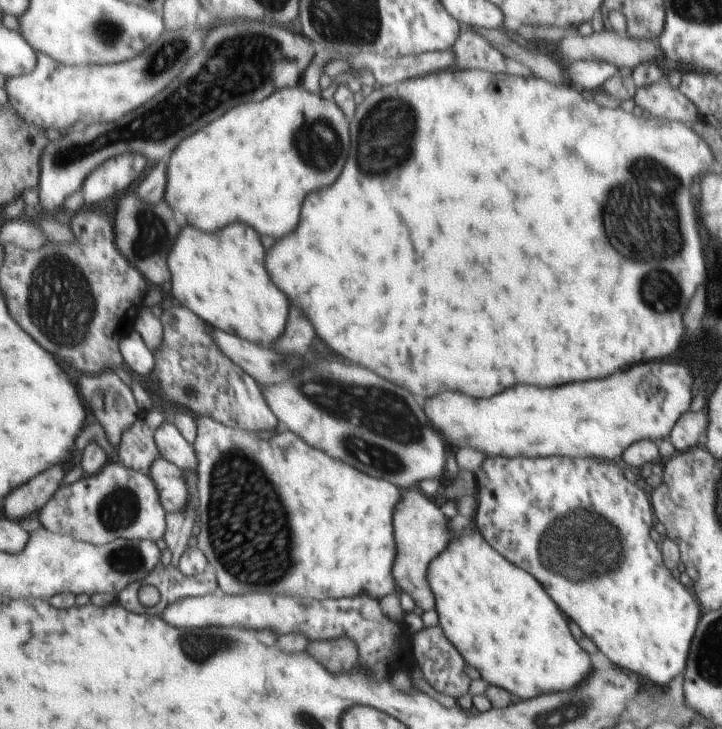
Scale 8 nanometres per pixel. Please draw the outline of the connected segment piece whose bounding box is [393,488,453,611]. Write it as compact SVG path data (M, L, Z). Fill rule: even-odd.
M409 488L409 496L405 496L405 500L401 500L401 508L393 512L393 528L397 528L397 544L401 544L401 556L397 556L397 586L413 600L419 610L434 610L427 572L435 556L453 540L453 534L448 532L439 508L415 488Z

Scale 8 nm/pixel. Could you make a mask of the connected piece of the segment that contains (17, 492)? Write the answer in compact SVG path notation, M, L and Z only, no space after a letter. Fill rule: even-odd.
M55 465L37 474L19 488L12 490L3 500L5 516L23 517L50 499L63 477L61 465Z

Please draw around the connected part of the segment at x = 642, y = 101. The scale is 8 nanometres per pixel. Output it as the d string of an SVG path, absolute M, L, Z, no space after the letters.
M662 80L654 86L636 88L634 104L666 121L690 124L700 120L696 106L679 90Z

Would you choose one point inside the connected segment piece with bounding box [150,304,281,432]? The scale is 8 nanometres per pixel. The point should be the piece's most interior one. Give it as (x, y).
(191, 371)

